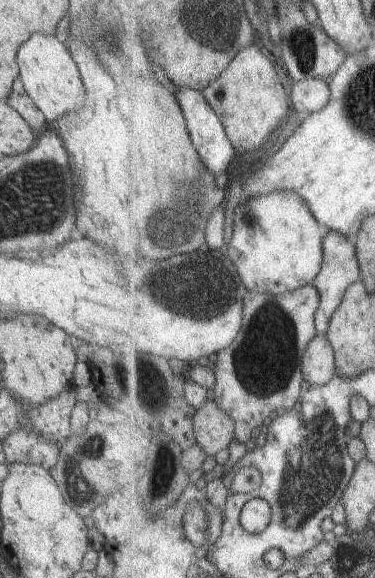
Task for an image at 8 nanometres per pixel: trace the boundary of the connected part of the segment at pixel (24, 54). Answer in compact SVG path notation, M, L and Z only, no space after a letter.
M33 34L19 50L17 64L20 68L20 78L26 93L35 106L46 116L48 124L56 125L57 119L73 112L83 102L83 84L77 72L75 62L71 60L65 46L55 36Z

